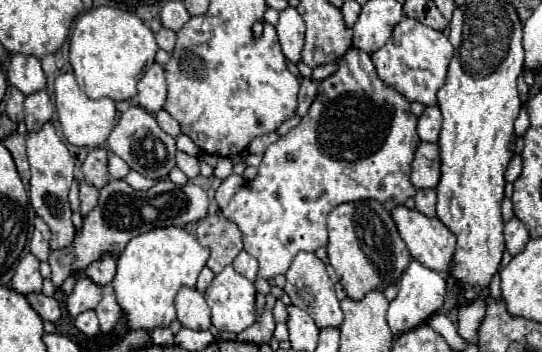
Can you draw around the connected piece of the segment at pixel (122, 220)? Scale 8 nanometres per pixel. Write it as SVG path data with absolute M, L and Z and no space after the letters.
M111 179L105 187L99 189L97 207L93 207L83 217L83 225L77 231L71 245L51 251L49 255L49 265L53 271L51 281L59 287L69 275L85 269L93 261L99 261L105 253L119 257L125 245L129 243L129 239L139 233L145 233L157 227L169 227L169 225L183 227L187 223L203 219L207 215L207 205L209 205L207 193L193 183L179 187L169 179L163 179L163 181L157 181L147 191L135 191L131 189L131 185L125 183L125 179Z

